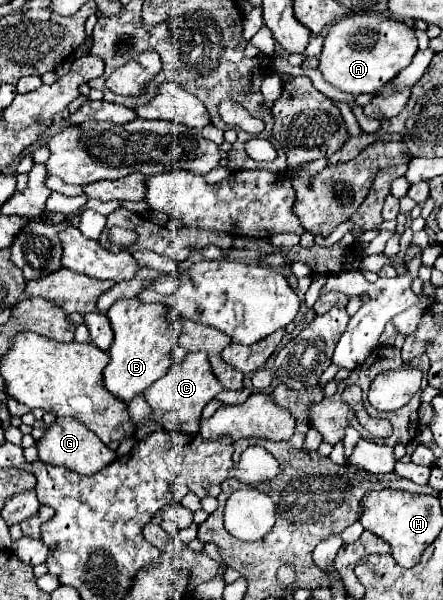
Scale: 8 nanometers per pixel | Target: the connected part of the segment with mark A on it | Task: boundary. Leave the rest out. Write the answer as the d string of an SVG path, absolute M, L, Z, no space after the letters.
M347 16L335 22L319 56L323 78L347 94L371 94L391 82L405 66L411 64L417 52L417 38L411 26L389 16Z

